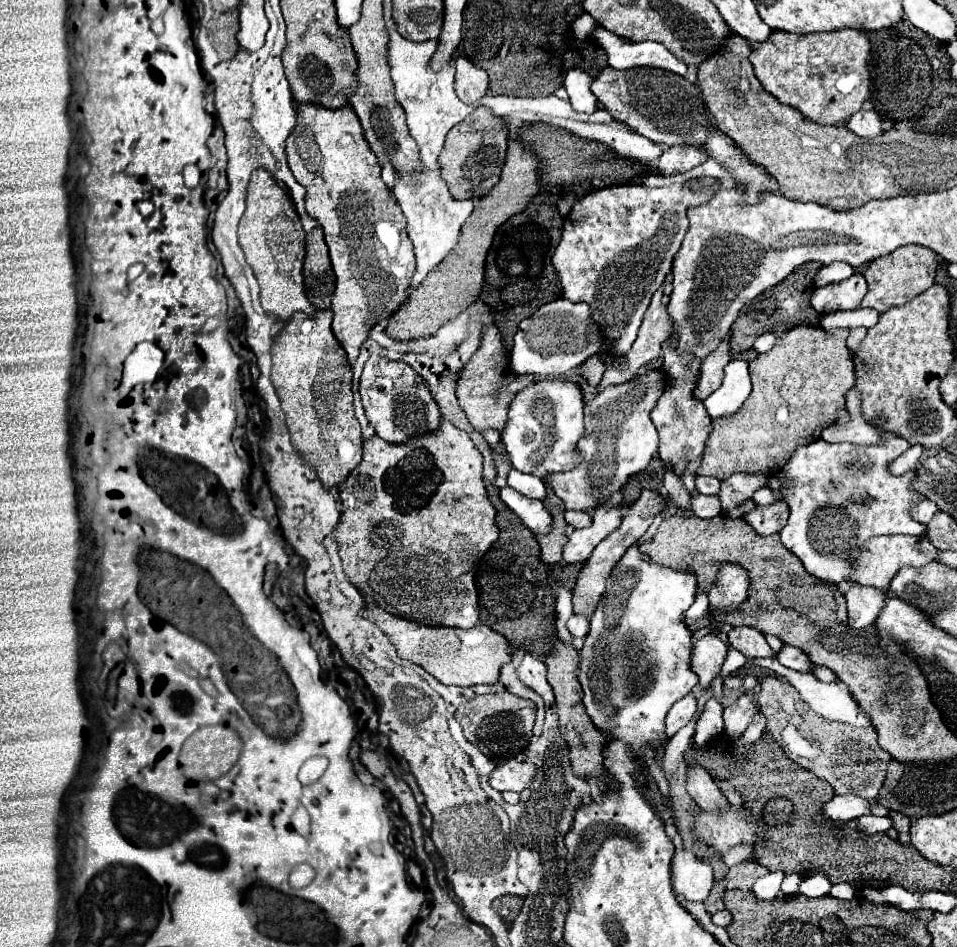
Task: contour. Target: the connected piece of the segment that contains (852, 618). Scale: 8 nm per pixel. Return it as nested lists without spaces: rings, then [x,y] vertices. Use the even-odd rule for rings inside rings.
[[[853,585],[853,597],[845,597],[849,609],[849,625],[853,629],[865,629],[873,625],[885,607],[887,595],[887,589]]]

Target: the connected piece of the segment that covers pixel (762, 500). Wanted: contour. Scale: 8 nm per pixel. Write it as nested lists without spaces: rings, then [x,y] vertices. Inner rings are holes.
[[[767,485],[757,489],[755,491],[752,499],[757,503],[757,505],[767,505],[767,503],[774,503],[779,498],[779,494],[773,492],[773,489],[769,489]]]

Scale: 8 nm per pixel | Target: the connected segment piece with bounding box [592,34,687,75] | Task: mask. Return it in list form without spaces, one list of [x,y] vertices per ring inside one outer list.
[[[593,34],[592,37],[605,49],[608,63],[615,69],[627,71],[633,67],[657,67],[677,75],[687,73],[687,65],[671,55],[661,43],[632,42],[616,34]]]

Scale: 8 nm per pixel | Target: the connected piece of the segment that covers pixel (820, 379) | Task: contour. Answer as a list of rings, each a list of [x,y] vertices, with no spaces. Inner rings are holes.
[[[799,325],[779,337],[771,351],[753,359],[749,363],[753,391],[737,413],[713,421],[713,429],[709,433],[697,475],[711,475],[721,481],[739,471],[763,473],[767,477],[773,477],[783,469],[783,465],[789,461],[799,445],[817,441],[821,437],[821,431],[837,421],[839,411],[845,409],[845,395],[855,385],[853,355],[847,347],[847,335],[847,329],[837,329],[829,333],[825,329],[821,331],[821,327]]]

